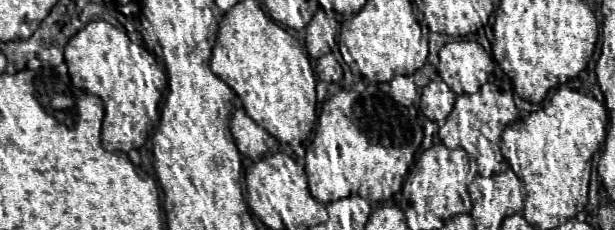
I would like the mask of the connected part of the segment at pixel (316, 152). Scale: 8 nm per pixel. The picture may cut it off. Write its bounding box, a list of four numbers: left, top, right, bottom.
[306,87,424,203]

